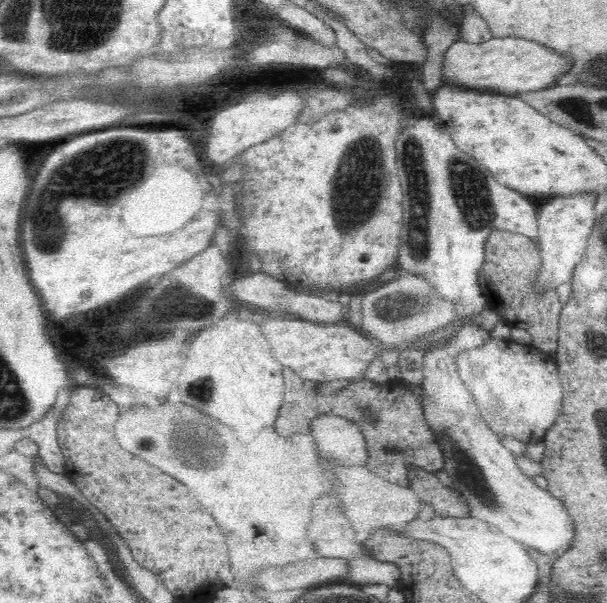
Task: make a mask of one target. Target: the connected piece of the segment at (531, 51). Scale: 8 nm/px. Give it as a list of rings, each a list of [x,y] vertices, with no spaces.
[[[515,36],[492,37],[478,44],[458,40],[444,53],[440,80],[444,86],[460,86],[460,90],[496,90],[500,94],[518,94],[548,88],[566,70],[570,70],[571,66],[568,58],[541,44],[538,46],[537,42]]]

